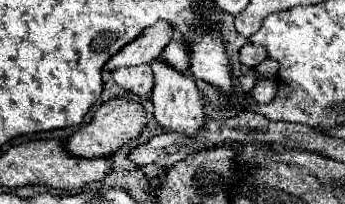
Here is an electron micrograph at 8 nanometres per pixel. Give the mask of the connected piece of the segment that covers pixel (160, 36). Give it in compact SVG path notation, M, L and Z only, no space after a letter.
M158 20L154 26L146 28L136 40L126 44L118 54L114 54L106 70L114 70L118 66L138 66L138 64L150 64L164 46L174 38L174 28L166 20Z

